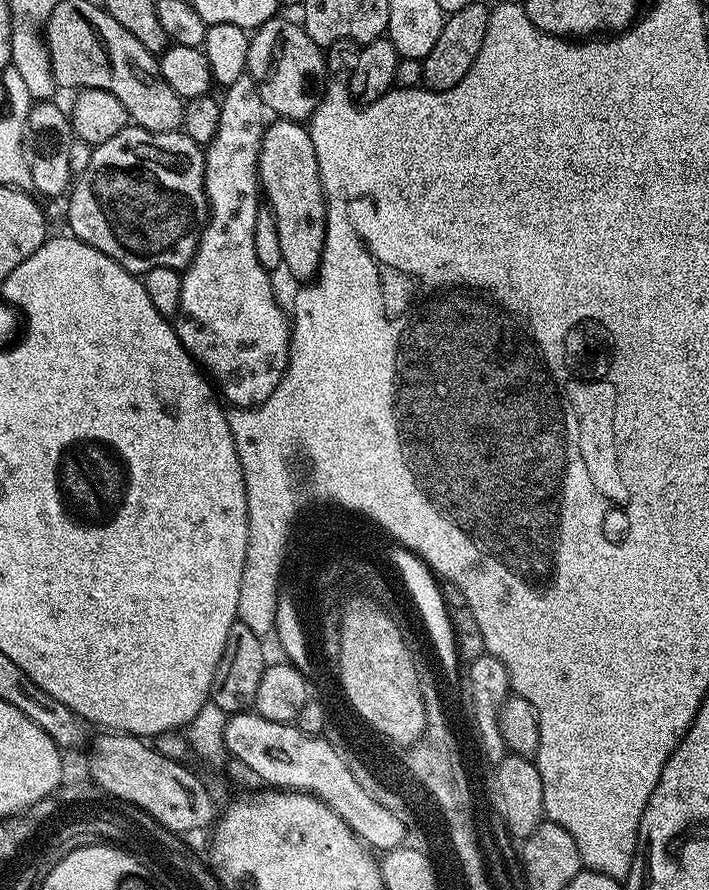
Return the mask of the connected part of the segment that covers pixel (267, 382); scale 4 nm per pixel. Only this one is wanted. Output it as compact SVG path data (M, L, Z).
M245 74L238 78L238 82L227 85L223 89L224 96L220 100L220 113L218 114L218 126L212 139L208 141L204 148L204 189L206 190L206 198L208 199L208 219L204 222L204 227L200 230L200 241L196 247L194 258L189 262L187 268L182 272L182 302L180 303L180 311L174 320L174 327L178 338L182 342L184 349L191 354L193 360L200 365L201 369L214 381L215 387L218 389L219 395L232 403L240 410L251 410L256 405L266 402L266 398L270 398L270 394L274 394L274 390L280 385L280 379L284 376L284 372L288 368L288 357L290 355L290 320L280 309L280 304L276 301L276 292L272 289L272 280L269 269L264 268L258 262L258 258L254 254L254 222L256 217L262 212L262 193L258 187L258 177L256 167L258 166L258 154L260 153L260 143L262 142L262 134L266 127L266 109L262 102L262 94L257 80L251 74Z

